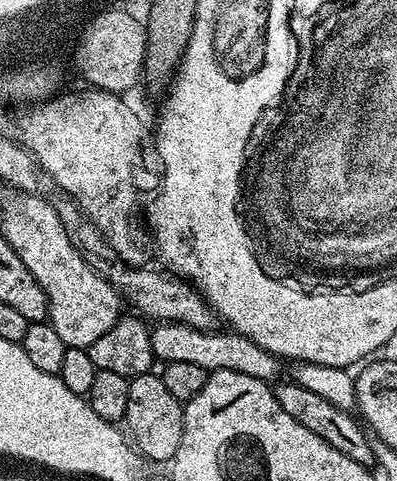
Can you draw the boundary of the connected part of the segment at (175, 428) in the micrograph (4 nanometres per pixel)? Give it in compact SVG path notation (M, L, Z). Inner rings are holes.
M159 374L133 375L129 378L130 402L126 404L127 434L132 434L131 442L135 450L145 460L153 459L156 463L171 464L178 453L178 445L182 445L182 425L184 424L184 404L179 403L161 381Z

